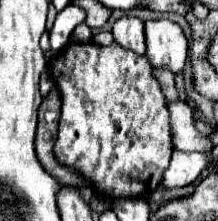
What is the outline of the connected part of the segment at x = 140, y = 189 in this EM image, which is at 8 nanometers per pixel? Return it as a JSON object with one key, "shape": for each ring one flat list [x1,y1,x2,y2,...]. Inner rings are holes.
{"shape":[[74,42,56,54,48,68,62,98,62,116,54,144,56,160,62,166,78,172,86,182,92,184,92,190,106,200,142,198,146,192,146,196,150,196,162,182,174,144,170,134,168,100,148,58,138,56,116,42,110,46]]}

